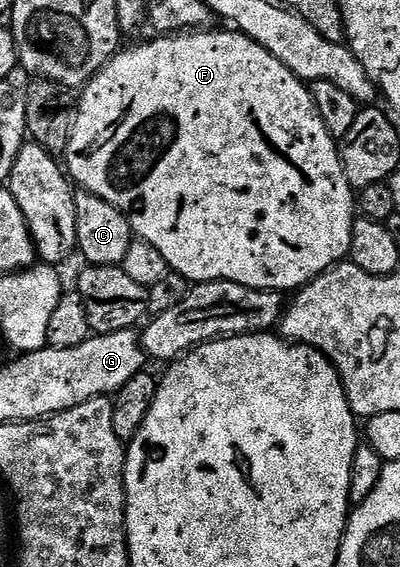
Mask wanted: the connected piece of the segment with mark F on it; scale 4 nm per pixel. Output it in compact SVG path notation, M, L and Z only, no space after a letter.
M204 28L194 36L159 36L154 39L156 41L155 46L135 46L132 48L131 54L116 53L114 59L108 62L106 67L100 70L88 85L82 87L83 110L81 106L75 112L75 135L69 140L69 148L65 155L65 169L82 189L90 190L93 196L101 196L101 200L117 207L131 221L132 235L138 241L153 244L157 248L157 252L161 252L165 256L165 264L168 268L174 273L185 276L188 282L192 284L232 282L233 284L245 284L249 288L257 288L258 290L278 290L280 292L291 290L290 292L295 292L314 280L318 274L329 269L330 266L336 266L338 262L342 262L348 257L351 237L353 236L353 224L357 217L357 194L356 191L348 187L347 177L339 161L338 149L333 148L333 139L324 131L323 121L316 115L315 105L309 100L308 87L301 84L300 79L294 77L291 71L285 70L283 65L275 61L274 56L267 53L265 48L254 45L251 39L237 36L236 31L231 28L223 28L227 30L215 29Z

